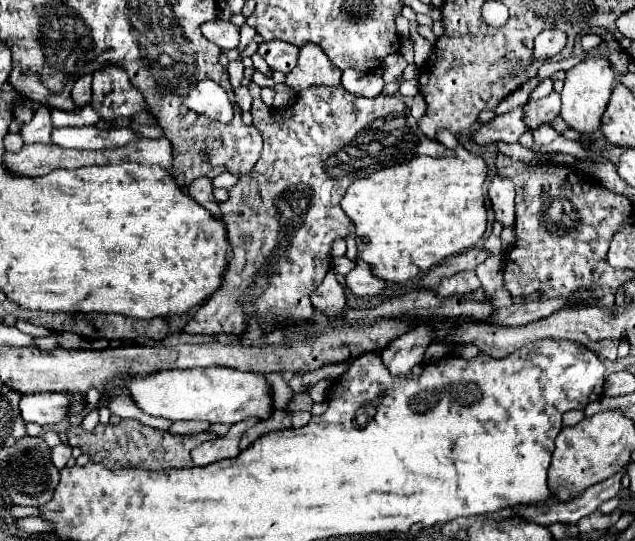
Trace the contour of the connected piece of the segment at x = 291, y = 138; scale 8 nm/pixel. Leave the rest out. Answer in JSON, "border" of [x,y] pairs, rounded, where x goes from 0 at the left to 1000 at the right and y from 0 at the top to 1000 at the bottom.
{"border":[[[394,155],[394,174],[400,177],[400,189],[397,189],[397,214],[400,214],[400,233],[406,237],[406,244],[413,248],[413,259],[416,259],[416,274],[413,274],[413,288],[409,296],[400,303],[400,311],[378,325],[378,333],[372,336],[372,344],[362,348],[362,370],[359,373],[350,373],[346,384],[353,392],[353,410],[356,410],[356,425],[359,425],[359,444],[362,444],[362,455],[365,455],[365,477],[359,484],[359,503],[356,503],[356,514],[353,514],[353,529],[337,540],[331,547],[331,555],[309,577],[306,591],[293,603],[293,614],[299,617],[387,617],[387,591],[384,591],[384,580],[394,580],[406,573],[406,595],[413,599],[416,614],[419,617],[435,617],[435,632],[441,632],[447,625],[447,610],[444,606],[428,606],[428,591],[485,591],[491,580],[494,580],[494,569],[491,569],[491,558],[488,558],[488,540],[494,536],[494,525],[507,521],[507,510],[520,499],[520,484],[523,484],[523,447],[529,440],[545,440],[548,433],[557,429],[557,414],[554,407],[545,399],[545,396],[532,396],[532,377],[539,370],[539,362],[545,359],[545,348],[564,329],[564,325],[576,325],[576,322],[586,322],[598,311],[608,311],[608,307],[620,307],[620,303],[630,303],[630,299],[643,299],[655,288],[715,288],[715,277],[696,270],[693,262],[683,262],[677,259],[674,251],[665,251],[655,222],[649,218],[643,196],[636,192],[633,181],[627,177],[611,177],[611,174],[598,174],[598,177],[589,177],[589,181],[570,181],[570,177],[554,177],[551,170],[542,166],[542,159],[535,163],[510,163],[510,159],[491,159],[491,163],[482,163],[469,174],[466,189],[457,196],[457,200],[422,200],[413,185],[409,185],[409,174],[406,174],[406,155]]]}

